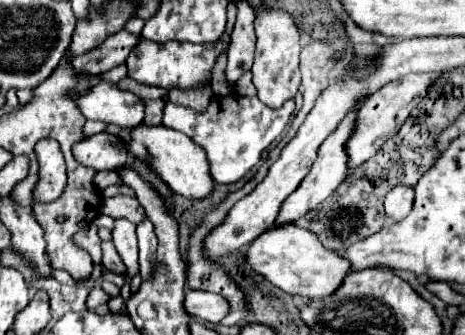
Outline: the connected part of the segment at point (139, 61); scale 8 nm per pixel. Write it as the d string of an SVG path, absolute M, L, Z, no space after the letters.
M225 35L219 43L209 43L209 45L195 45L195 43L177 43L177 41L165 41L165 43L155 43L149 39L143 39L137 43L137 49L129 53L125 65L129 69L129 77L145 83L145 85L155 85L163 89L171 87L199 87L211 77L211 69L215 65L215 59L221 49L229 47L229 35Z

